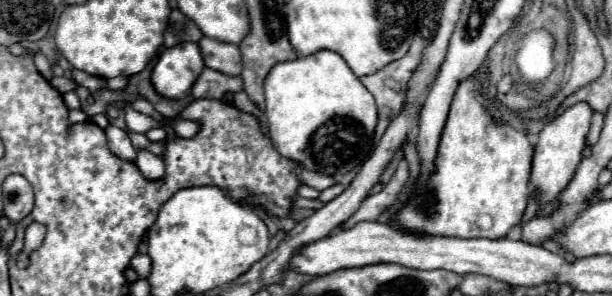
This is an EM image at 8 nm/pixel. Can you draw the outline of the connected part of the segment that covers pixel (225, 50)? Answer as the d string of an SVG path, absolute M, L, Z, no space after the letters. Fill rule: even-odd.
M202 37L198 41L198 47L200 47L200 53L204 57L206 67L216 69L224 75L240 75L242 59L240 59L238 45L216 41L212 37Z

